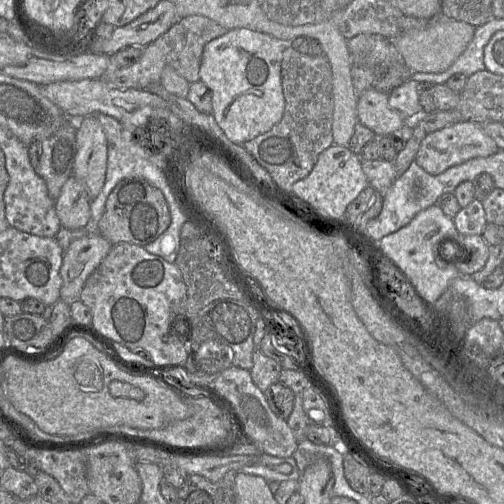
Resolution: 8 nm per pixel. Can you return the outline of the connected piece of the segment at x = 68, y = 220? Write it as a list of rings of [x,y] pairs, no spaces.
[[[71,175],[55,200],[61,226],[73,230],[89,225],[91,200],[84,183]]]

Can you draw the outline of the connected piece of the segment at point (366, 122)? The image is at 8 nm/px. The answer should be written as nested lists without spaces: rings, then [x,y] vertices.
[[[369,89],[357,100],[358,122],[372,130],[377,137],[390,135],[400,129],[407,120],[388,104],[389,93]]]

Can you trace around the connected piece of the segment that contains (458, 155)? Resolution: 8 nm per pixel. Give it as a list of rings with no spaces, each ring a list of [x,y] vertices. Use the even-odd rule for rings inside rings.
[[[461,121],[428,133],[422,140],[414,161],[427,173],[438,175],[449,167],[472,158],[488,157],[499,150],[496,142],[484,132],[480,123]]]

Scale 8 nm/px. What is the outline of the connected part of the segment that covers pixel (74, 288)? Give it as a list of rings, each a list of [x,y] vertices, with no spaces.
[[[87,234],[71,242],[64,251],[60,268],[60,299],[68,305],[79,301],[86,280],[111,248],[112,244],[100,234]]]

